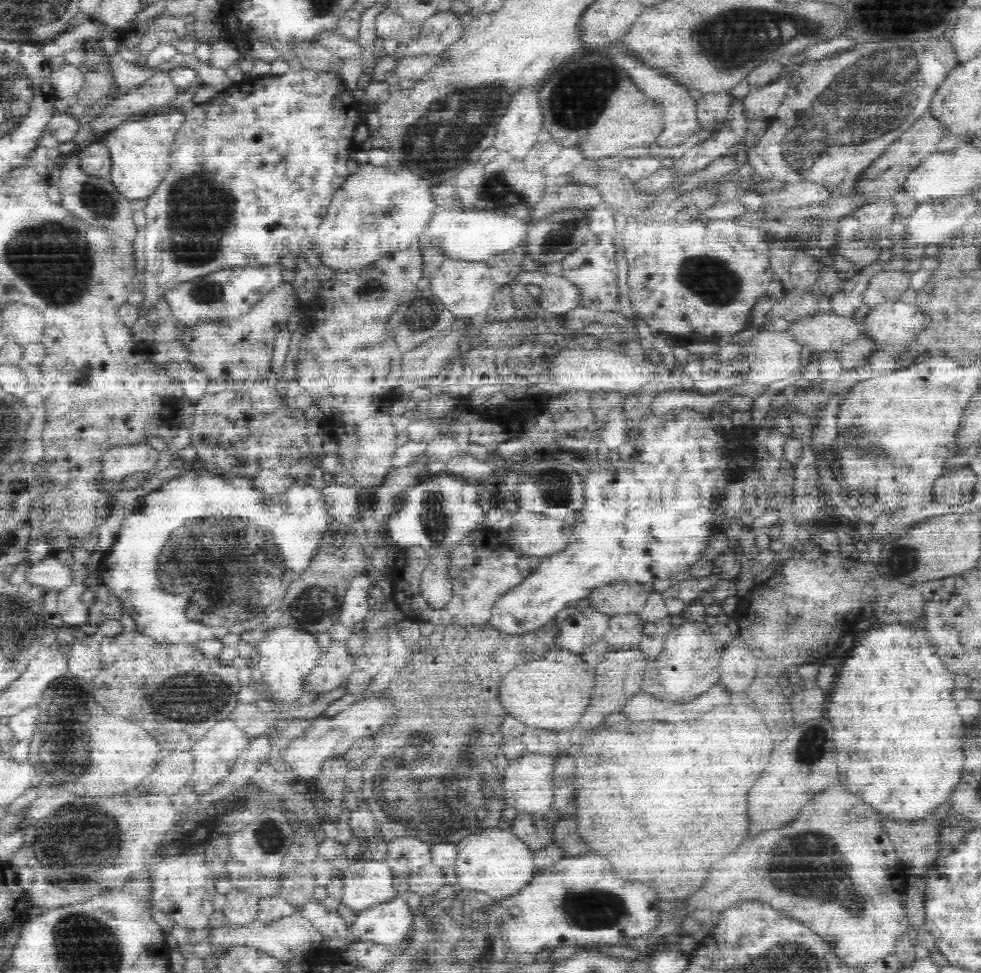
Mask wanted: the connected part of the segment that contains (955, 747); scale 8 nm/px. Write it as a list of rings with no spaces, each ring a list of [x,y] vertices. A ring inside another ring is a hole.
[[[898,624],[868,632],[868,636],[862,640],[862,644],[844,662],[826,710],[828,710],[830,722],[834,724],[834,730],[836,730],[834,740],[836,740],[836,750],[838,750],[836,754],[838,754],[838,766],[840,766],[840,782],[838,783],[846,786],[850,792],[856,793],[858,798],[872,806],[874,811],[884,820],[916,823],[922,821],[922,818],[926,818],[942,802],[946,802],[952,796],[952,792],[956,790],[958,782],[962,780],[962,768],[964,768],[963,740],[960,740],[962,737],[962,718],[958,714],[958,703],[952,698],[952,688],[954,688],[952,676],[954,674],[950,674],[947,667],[938,659],[934,648],[928,643],[924,630],[912,625],[898,626]]]

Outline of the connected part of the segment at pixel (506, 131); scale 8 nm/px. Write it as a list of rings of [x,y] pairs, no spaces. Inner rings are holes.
[[[522,86],[508,102],[504,116],[496,126],[496,150],[507,150],[524,158],[536,142],[544,126],[544,114],[540,106],[540,96],[534,86]]]

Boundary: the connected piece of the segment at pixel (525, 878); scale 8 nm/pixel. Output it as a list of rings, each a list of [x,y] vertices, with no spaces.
[[[492,828],[476,836],[468,836],[458,843],[456,874],[460,876],[460,886],[484,893],[488,902],[500,902],[516,896],[536,878],[539,869],[534,861],[535,852],[524,843],[511,828]]]

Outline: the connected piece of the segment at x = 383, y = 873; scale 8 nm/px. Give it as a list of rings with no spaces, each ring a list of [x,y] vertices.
[[[368,857],[363,859],[353,858],[352,861],[347,863],[346,868],[343,868],[341,877],[344,879],[341,902],[355,913],[387,902],[397,894],[393,886],[396,876],[384,861],[378,862],[378,860]]]

